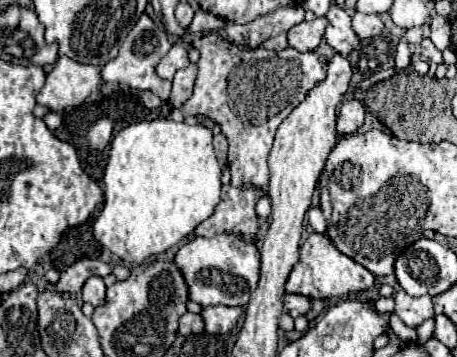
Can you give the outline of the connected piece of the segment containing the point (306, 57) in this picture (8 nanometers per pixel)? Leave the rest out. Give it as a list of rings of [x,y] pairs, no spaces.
[[[207,36],[207,50],[199,50],[201,58],[197,62],[199,74],[193,88],[193,94],[185,104],[181,106],[183,116],[197,116],[205,114],[211,120],[215,120],[223,134],[229,140],[229,168],[231,168],[231,182],[233,186],[245,186],[253,184],[259,186],[263,192],[267,192],[269,184],[269,170],[267,170],[267,156],[275,138],[275,130],[281,124],[281,120],[287,118],[287,114],[307,96],[307,92],[325,78],[327,60],[319,56],[317,52],[297,52],[295,48],[285,48],[281,52],[255,48],[255,50],[237,50],[233,52],[233,44],[225,38],[215,40],[213,36]]]

